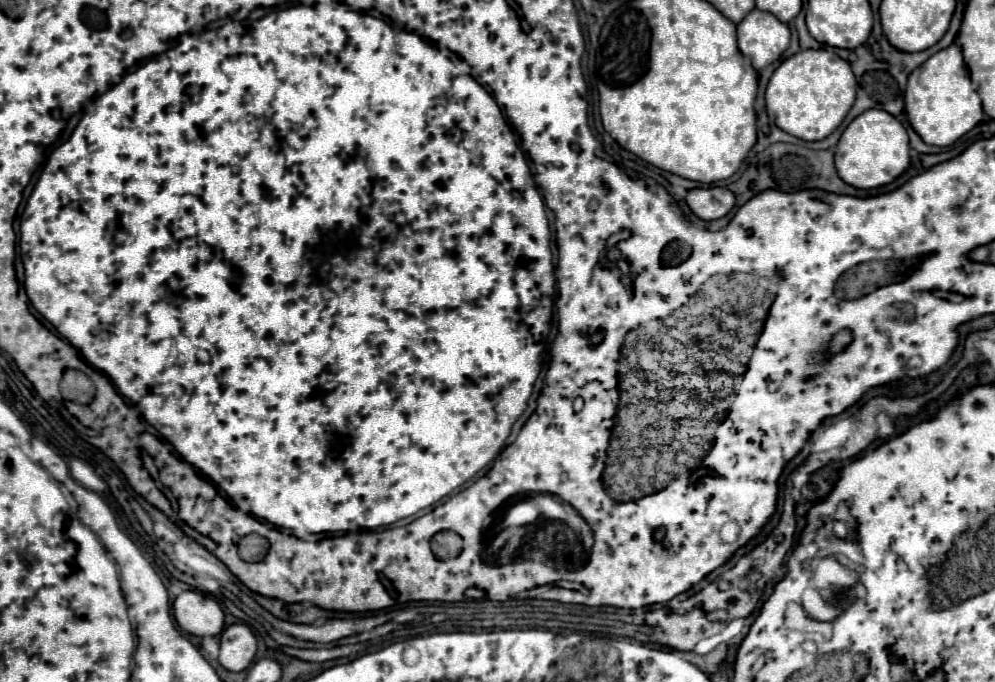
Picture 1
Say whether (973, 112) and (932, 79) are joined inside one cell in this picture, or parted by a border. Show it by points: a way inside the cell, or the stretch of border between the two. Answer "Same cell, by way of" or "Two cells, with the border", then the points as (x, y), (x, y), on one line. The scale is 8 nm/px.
Same cell, by way of (959, 102)

